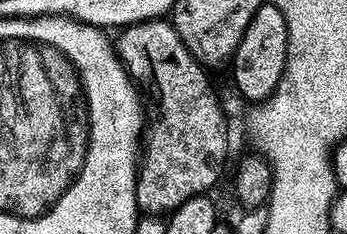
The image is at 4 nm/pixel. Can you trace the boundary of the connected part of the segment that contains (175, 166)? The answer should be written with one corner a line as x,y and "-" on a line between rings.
167,18
148,19
144,23
133,23
131,27
123,28
119,32
118,39
118,58
123,63
128,74
132,77
132,82
137,84
141,92
146,93
152,98
150,103
150,118
146,123
146,142
142,147
142,158
138,163
138,174
136,177
136,210
144,217
167,217
173,211
177,211
186,201
190,201
199,195
207,196
208,190
220,179
220,174
224,171
224,162
228,159
228,123
224,120
224,111
220,108
220,99
212,92
212,83
208,80
209,72
195,59
186,49
186,45
178,37
178,33
172,28
171,22

